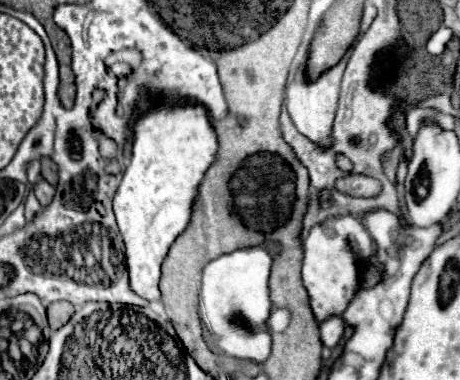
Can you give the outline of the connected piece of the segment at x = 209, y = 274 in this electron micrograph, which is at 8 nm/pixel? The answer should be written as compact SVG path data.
M264 246L234 250L212 260L204 268L200 292L200 318L208 332L216 338L218 348L236 358L264 362L270 354L270 332L266 320L270 316L270 264L273 257Z

